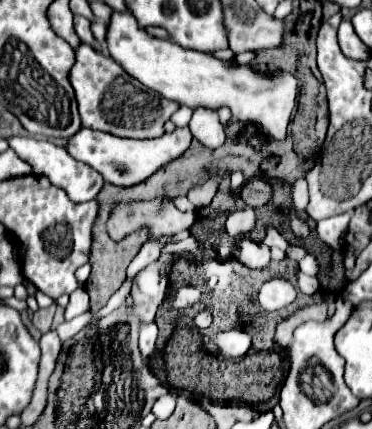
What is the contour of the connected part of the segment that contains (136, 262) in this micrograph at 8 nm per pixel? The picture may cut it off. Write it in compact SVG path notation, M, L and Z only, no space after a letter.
M167 237L161 241L146 242L136 255L135 259L131 261L129 269L127 269L127 277L133 279L141 269L145 269L147 265L155 262L160 256L160 250L167 243Z

